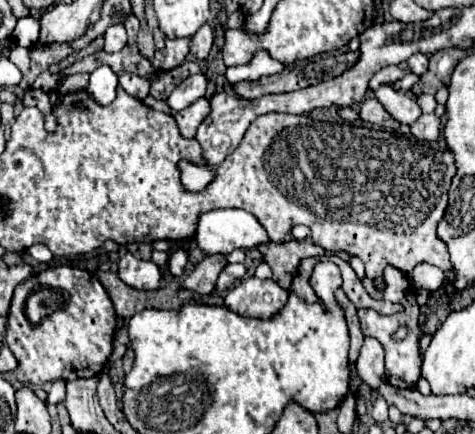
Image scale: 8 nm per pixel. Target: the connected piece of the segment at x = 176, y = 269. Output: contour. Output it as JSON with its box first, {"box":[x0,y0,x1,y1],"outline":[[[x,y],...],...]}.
{"box":[169,250,187,276],"outline":[[[177,250],[177,252],[169,258],[169,270],[171,270],[171,274],[173,274],[173,276],[183,276],[185,264],[187,264],[187,252],[185,252],[185,250]]]}

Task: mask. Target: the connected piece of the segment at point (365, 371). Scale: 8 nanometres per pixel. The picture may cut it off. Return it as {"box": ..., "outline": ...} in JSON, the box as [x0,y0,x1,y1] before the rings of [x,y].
{"box":[357,338,385,388],"outline":[[[365,338],[361,354],[357,358],[357,374],[371,388],[379,388],[379,384],[385,380],[383,348],[381,344],[377,344],[377,340]]]}

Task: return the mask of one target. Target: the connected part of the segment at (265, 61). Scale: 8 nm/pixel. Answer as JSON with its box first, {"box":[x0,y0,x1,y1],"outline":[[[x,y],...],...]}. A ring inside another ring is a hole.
{"box":[225,52,285,86],"outline":[[[257,52],[257,56],[249,64],[227,68],[225,78],[231,86],[235,86],[239,82],[255,82],[263,76],[273,76],[283,70],[285,70],[285,66],[281,62],[275,62],[267,52]]]}

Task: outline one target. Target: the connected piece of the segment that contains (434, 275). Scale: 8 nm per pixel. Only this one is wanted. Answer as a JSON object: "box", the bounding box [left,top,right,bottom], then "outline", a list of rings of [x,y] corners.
{"box":[407,262,445,292],"outline":[[[425,262],[417,264],[417,266],[413,268],[413,272],[409,272],[407,276],[409,276],[409,280],[413,282],[415,288],[425,288],[425,290],[429,290],[429,292],[441,288],[443,282],[445,282],[443,270],[437,268],[437,266],[425,264]]]}

